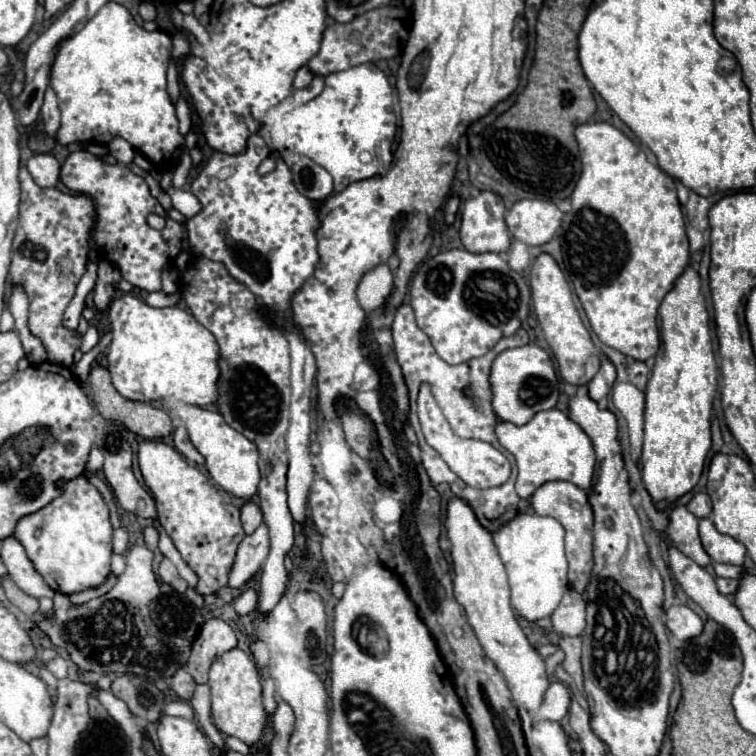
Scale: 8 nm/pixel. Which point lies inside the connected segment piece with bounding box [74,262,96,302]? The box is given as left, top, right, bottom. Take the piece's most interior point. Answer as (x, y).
(85, 285)

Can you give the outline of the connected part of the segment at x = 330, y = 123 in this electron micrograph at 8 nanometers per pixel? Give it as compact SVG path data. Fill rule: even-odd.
M372 62L328 74L318 98L284 116L282 124L288 134L286 148L296 154L306 154L326 168L334 178L334 192L342 192L352 182L388 170L396 136L396 116L388 110L392 102L390 82Z

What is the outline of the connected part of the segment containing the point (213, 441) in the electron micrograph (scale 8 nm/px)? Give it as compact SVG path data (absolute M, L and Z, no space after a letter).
M178 406L176 410L178 418L182 420L182 424L188 430L188 436L194 444L194 448L204 456L204 466L208 470L210 482L234 496L234 498L242 498L242 500L252 500L258 492L258 484L260 484L260 470L258 470L258 450L256 446L242 434L238 434L234 428L230 428L224 418L216 412L216 410L206 410L200 406Z

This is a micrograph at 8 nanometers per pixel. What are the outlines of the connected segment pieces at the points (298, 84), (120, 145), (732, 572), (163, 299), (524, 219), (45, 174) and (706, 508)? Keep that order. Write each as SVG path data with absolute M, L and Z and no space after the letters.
M302 66L302 68L298 70L296 78L294 78L294 88L306 88L306 86L310 86L312 78L314 78L314 74L310 74L310 70L308 70L306 66Z
M114 138L114 140L108 144L108 150L110 150L110 154L112 154L122 166L130 164L132 158L134 158L134 154L136 154L136 150L134 150L134 148L130 146L130 142L126 142L124 138Z
M712 564L716 576L722 576L722 578L738 578L742 568L738 566L732 566L732 564Z
M152 292L146 296L144 300L148 306L152 308L164 308L164 306L174 306L178 302L178 296L172 294L172 296L164 296L164 292Z
M520 200L506 214L510 234L526 246L542 246L554 238L562 224L562 212L556 204L544 200Z
M34 154L28 164L26 164L28 172L32 174L34 182L42 188L48 186L56 186L58 184L58 176L60 176L60 164L52 154Z
M698 492L690 502L688 502L688 510L696 516L696 518L706 518L712 510L712 502L708 498L706 492Z

